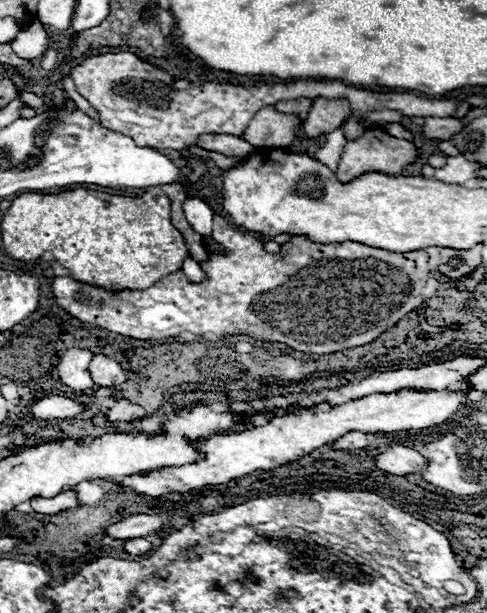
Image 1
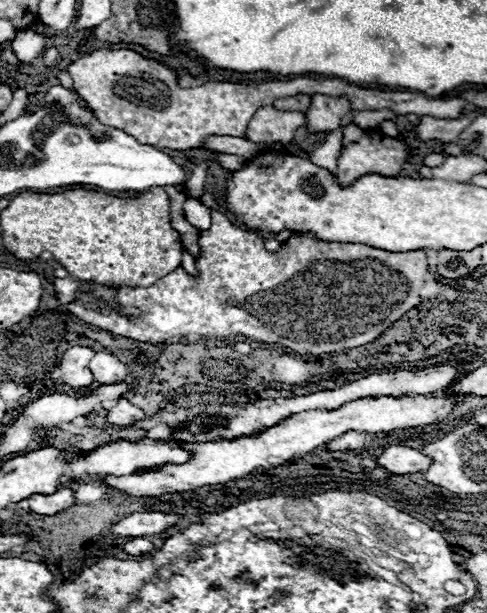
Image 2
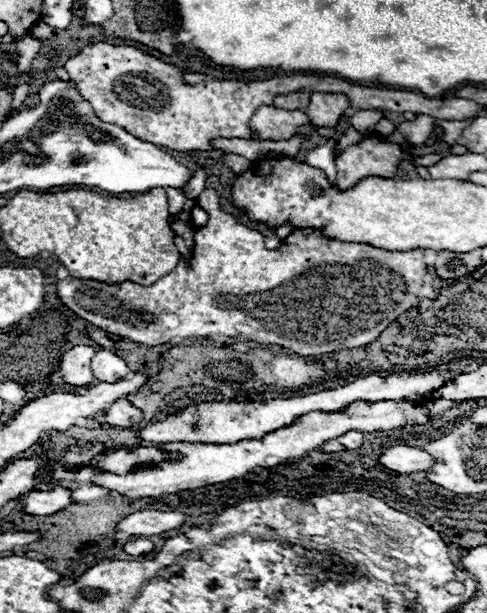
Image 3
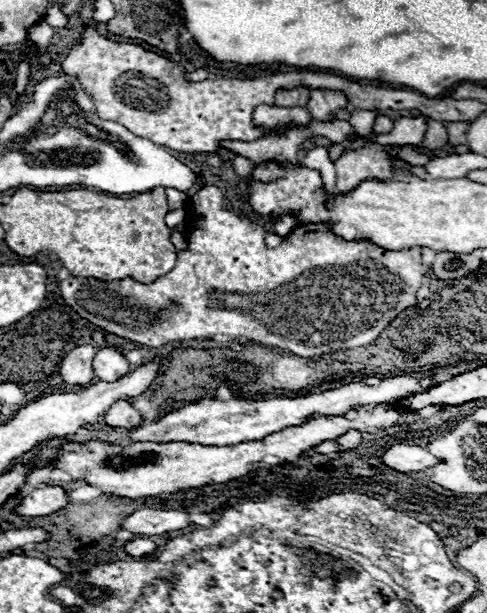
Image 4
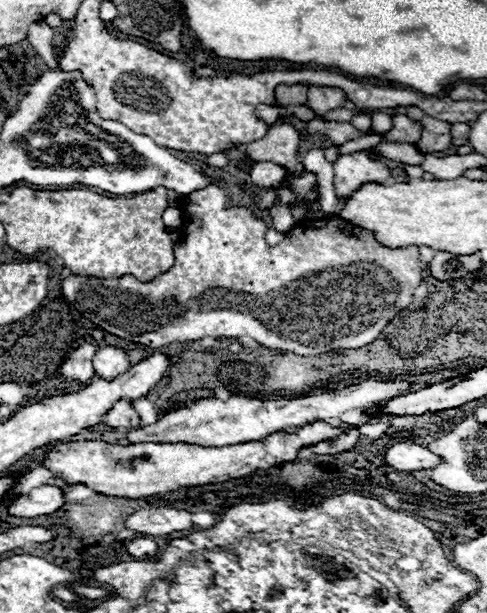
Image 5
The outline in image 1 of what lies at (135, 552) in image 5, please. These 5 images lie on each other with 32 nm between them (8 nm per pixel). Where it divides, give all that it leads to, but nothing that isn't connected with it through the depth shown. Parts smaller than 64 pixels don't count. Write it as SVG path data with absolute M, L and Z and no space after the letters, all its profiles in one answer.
M132 538L132 540L128 540L126 544L124 544L124 550L128 552L128 554L144 554L144 552L148 552L152 548L152 544L146 540L146 538Z

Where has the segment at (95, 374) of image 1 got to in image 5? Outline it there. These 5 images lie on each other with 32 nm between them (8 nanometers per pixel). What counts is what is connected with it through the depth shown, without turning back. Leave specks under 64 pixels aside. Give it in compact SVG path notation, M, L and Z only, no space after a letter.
M102 346L94 354L94 370L100 378L114 378L128 370L130 360L128 354L120 346Z

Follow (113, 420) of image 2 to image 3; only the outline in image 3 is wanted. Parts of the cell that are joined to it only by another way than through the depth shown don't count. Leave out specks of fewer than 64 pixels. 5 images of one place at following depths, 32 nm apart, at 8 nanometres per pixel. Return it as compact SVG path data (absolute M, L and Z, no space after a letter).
M116 400L108 412L106 412L106 422L112 426L122 426L122 428L130 428L134 424L138 424L140 420L144 420L144 414L134 408L128 400Z

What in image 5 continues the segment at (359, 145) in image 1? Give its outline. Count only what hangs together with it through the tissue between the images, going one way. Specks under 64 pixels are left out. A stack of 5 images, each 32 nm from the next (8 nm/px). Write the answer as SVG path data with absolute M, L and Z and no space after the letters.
M368 150L340 156L334 162L334 192L340 200L350 198L366 182L386 184L388 180L388 166L384 162L372 160Z

